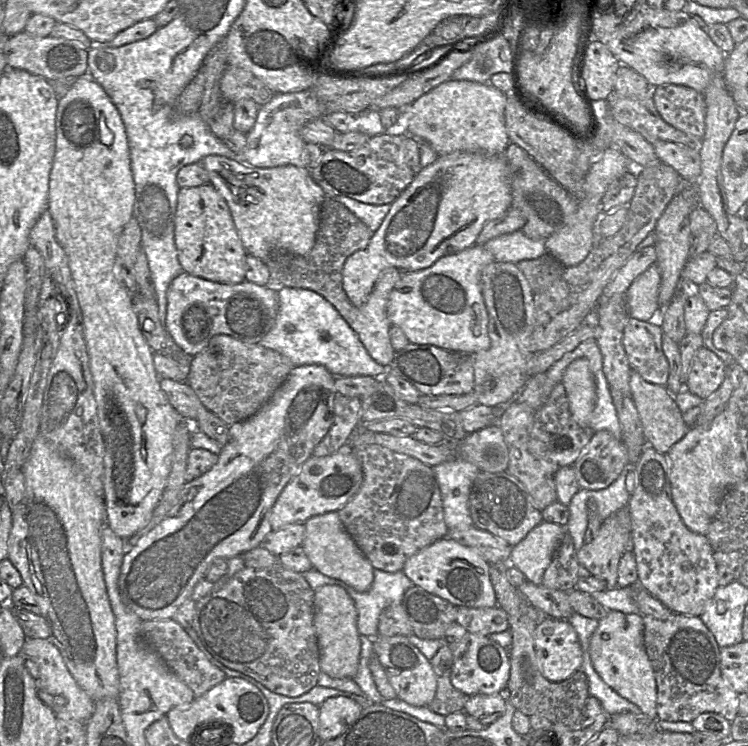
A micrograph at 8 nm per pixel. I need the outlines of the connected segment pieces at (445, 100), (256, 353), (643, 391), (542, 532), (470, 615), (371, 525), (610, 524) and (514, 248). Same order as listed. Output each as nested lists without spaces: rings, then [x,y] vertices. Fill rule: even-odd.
[[[448,80],[407,107],[399,107],[397,123],[385,134],[408,134],[430,144],[439,156],[453,152],[503,155],[510,143],[505,125],[508,95],[490,83]]]
[[[230,335],[213,336],[207,347],[194,356],[187,383],[194,390],[203,405],[221,418],[226,424],[232,425],[253,416],[272,397],[275,391],[285,382],[295,366],[285,355],[257,344],[248,344]]]
[[[631,371],[629,385],[647,446],[653,447],[660,454],[667,454],[671,447],[680,441],[690,428],[683,421],[682,413],[674,401],[674,396],[666,387],[645,381],[636,371]]]
[[[541,522],[512,547],[509,564],[521,571],[526,581],[541,585],[545,570],[565,533],[564,526]]]
[[[456,606],[456,622],[467,632],[483,636],[509,629],[507,614],[498,606],[493,608]]]
[[[380,445],[350,449],[361,463],[363,482],[359,491],[337,511],[346,531],[373,568],[393,573],[402,571],[408,558],[447,536],[441,492],[433,468],[411,456]]]
[[[615,514],[606,518],[598,531],[596,537],[588,544],[584,544],[576,553],[578,563],[586,568],[591,576],[594,576],[606,584],[606,590],[614,589],[617,586],[618,566],[623,554],[626,551],[633,551],[632,525],[631,531],[622,527]]]
[[[521,230],[496,237],[483,246],[493,254],[495,261],[513,264],[547,254],[544,239],[528,238]]]

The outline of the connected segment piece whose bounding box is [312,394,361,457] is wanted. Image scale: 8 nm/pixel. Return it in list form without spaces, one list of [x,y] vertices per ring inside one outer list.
[[[337,395],[334,418],[328,433],[314,448],[312,456],[325,457],[346,449],[347,443],[360,425],[361,399]]]

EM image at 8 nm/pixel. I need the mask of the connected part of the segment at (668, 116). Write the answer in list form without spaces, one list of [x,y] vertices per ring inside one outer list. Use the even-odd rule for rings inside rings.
[[[664,84],[652,88],[652,99],[667,124],[702,140],[706,119],[702,93],[682,85]]]

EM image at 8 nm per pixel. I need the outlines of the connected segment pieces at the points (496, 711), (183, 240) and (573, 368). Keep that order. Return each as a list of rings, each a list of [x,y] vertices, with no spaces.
[[[495,693],[492,695],[468,696],[463,711],[484,726],[489,726],[504,714],[505,709],[506,703],[503,695]]]
[[[212,184],[179,189],[174,240],[179,263],[188,274],[224,284],[245,280],[247,252],[226,201]]]
[[[579,358],[571,362],[562,376],[569,408],[574,421],[588,428],[590,415],[596,404],[596,385],[589,362]]]

